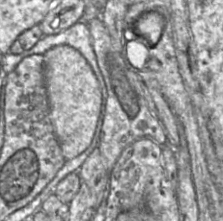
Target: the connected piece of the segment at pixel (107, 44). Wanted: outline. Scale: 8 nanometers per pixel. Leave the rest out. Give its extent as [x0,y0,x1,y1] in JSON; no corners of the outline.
[86,17,168,172]

